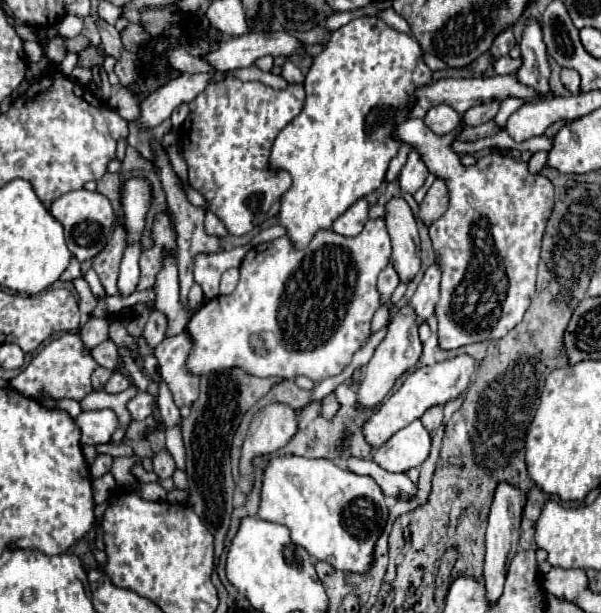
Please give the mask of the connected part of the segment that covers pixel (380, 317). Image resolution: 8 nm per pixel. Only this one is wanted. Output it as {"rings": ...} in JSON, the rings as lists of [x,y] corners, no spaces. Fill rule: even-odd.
{"rings":[[[383,305],[383,307],[379,307],[379,311],[373,317],[371,330],[375,332],[385,327],[387,325],[387,319],[389,319],[389,309],[387,309],[387,305]]]}

